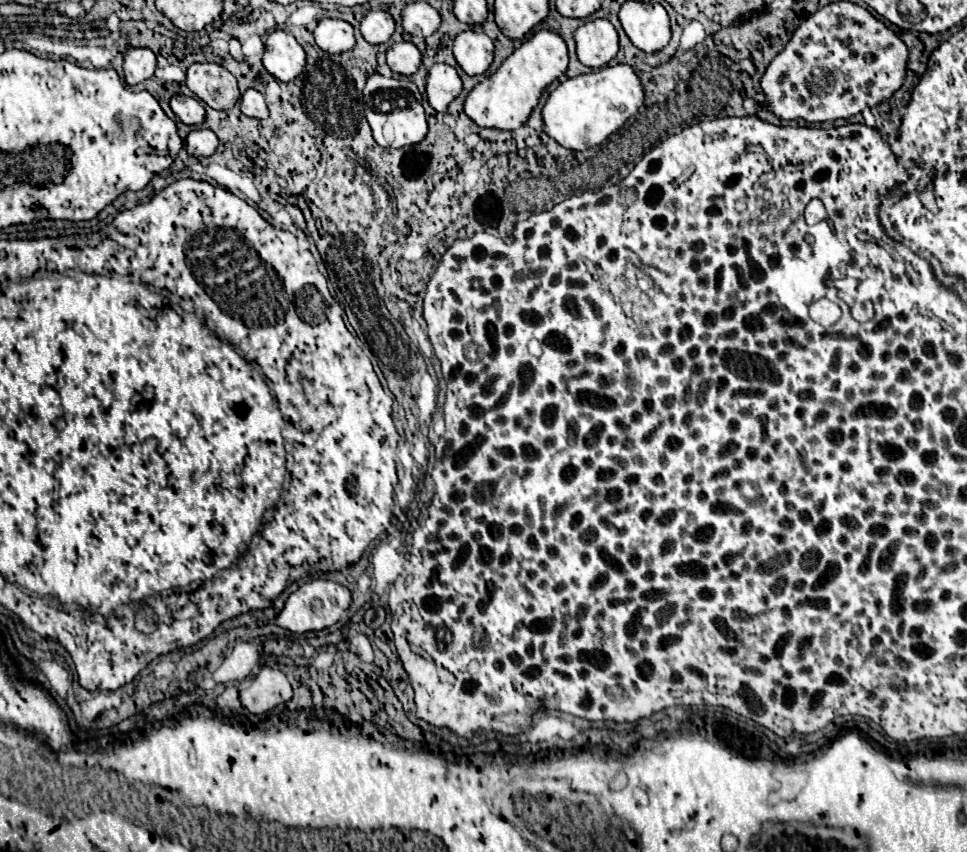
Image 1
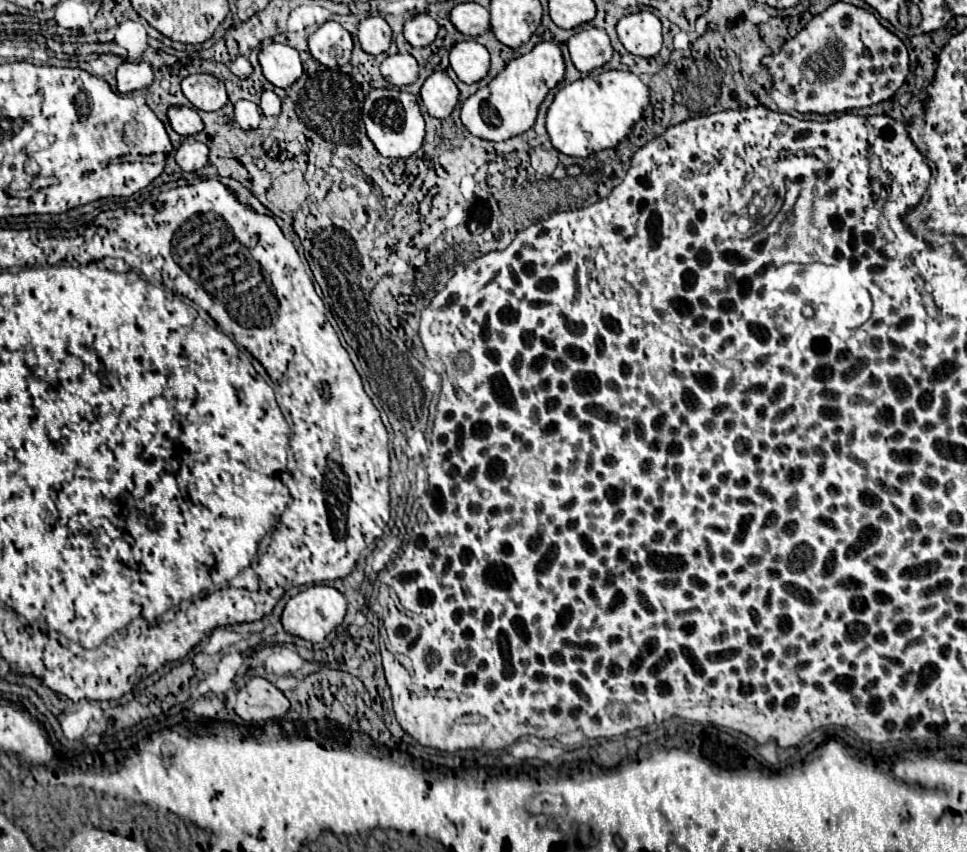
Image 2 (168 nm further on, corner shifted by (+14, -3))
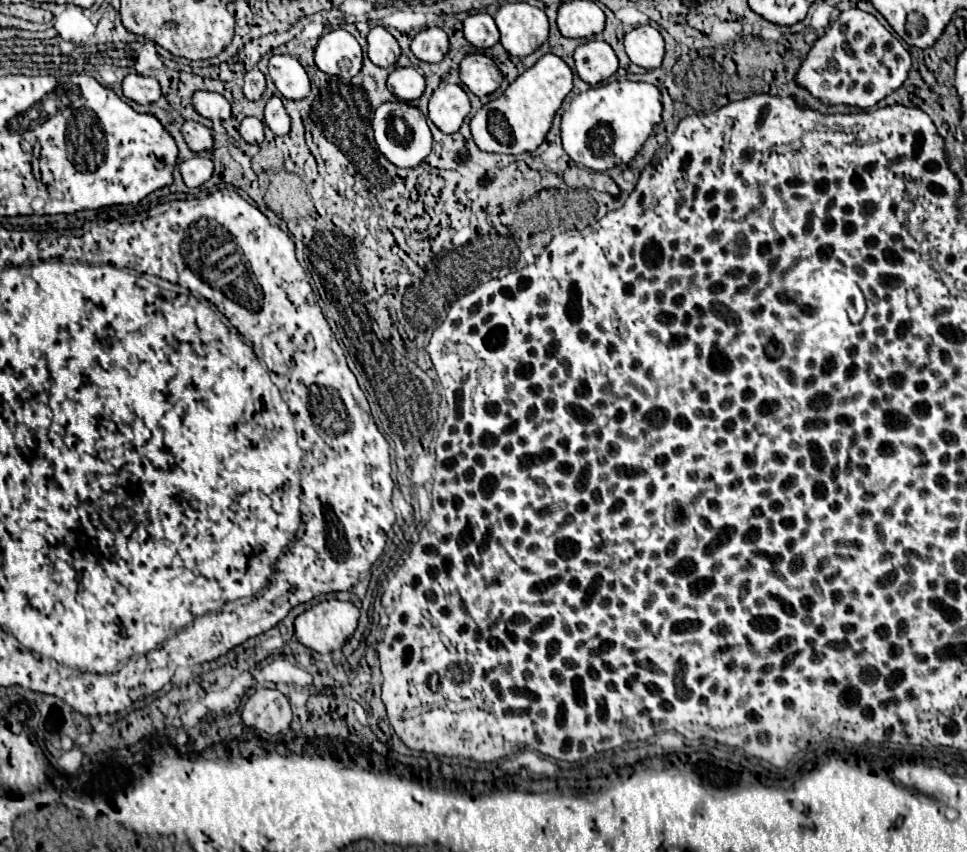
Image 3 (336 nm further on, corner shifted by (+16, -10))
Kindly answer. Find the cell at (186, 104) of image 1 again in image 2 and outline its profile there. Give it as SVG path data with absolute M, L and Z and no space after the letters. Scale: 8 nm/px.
M170 107L168 117L170 117L172 129L178 135L192 137L192 135L198 135L204 129L200 115L192 107Z

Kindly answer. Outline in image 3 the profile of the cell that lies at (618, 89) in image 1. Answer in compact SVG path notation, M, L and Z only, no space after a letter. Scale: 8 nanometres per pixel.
M614 80L574 96L568 110L560 120L560 136L566 154L590 168L590 170L608 170L618 164L630 162L652 128L660 122L660 90L646 82Z

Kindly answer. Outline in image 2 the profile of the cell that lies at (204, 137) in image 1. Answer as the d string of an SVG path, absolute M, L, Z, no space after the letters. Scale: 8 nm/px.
M184 141L176 151L176 163L182 171L198 171L208 163L208 147L198 141Z

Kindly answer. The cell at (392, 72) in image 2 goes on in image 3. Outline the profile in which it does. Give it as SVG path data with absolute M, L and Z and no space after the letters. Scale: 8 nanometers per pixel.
M398 66L388 76L388 90L394 96L404 98L406 102L420 98L422 92L424 92L424 86L426 86L424 84L424 76L412 66L408 66L408 68L400 68Z

